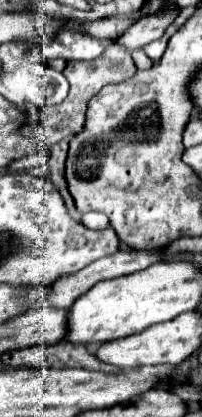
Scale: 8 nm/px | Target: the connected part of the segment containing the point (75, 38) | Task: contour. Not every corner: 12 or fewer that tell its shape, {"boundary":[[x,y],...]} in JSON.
{"boundary":[[62,30],[65,60],[97,58],[109,44],[74,30]]}

